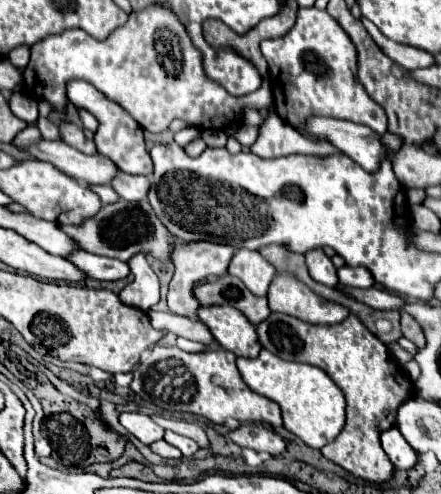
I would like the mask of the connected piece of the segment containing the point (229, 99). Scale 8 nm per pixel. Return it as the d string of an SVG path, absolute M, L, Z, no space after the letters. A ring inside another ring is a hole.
M164 6L132 12L128 22L106 40L96 40L84 30L68 30L34 44L28 66L22 72L24 90L36 100L46 100L52 112L66 112L66 86L70 80L88 80L106 98L124 106L148 132L164 132L174 118L194 128L228 130L246 108L268 110L272 106L272 86L268 80L246 96L232 96L204 76L202 56L190 42L184 26ZM158 30L158 44L156 44Z

